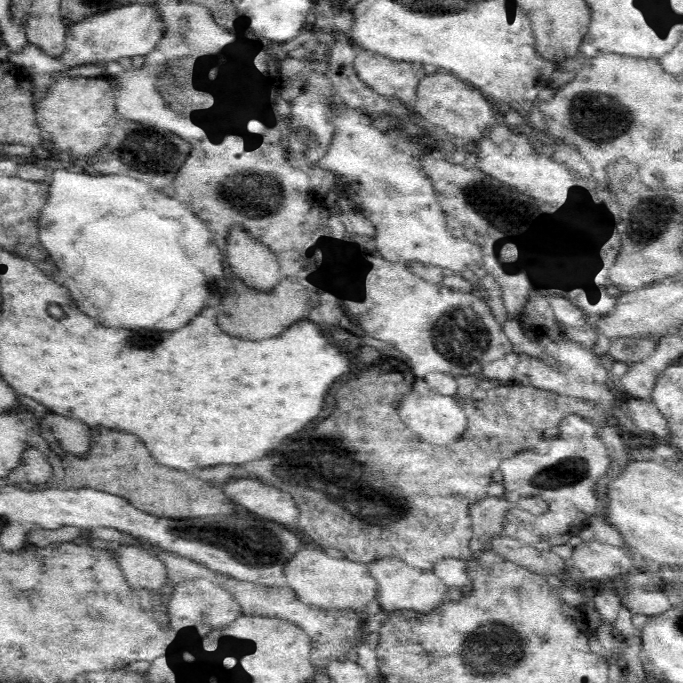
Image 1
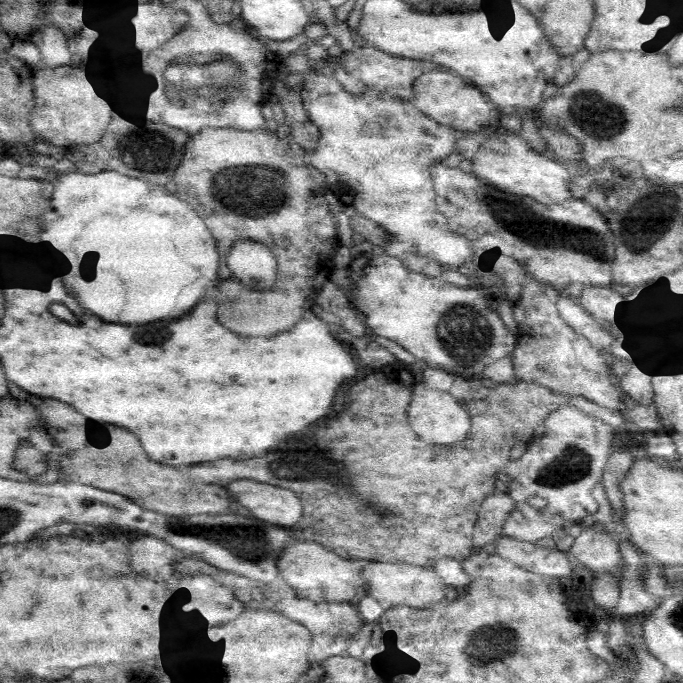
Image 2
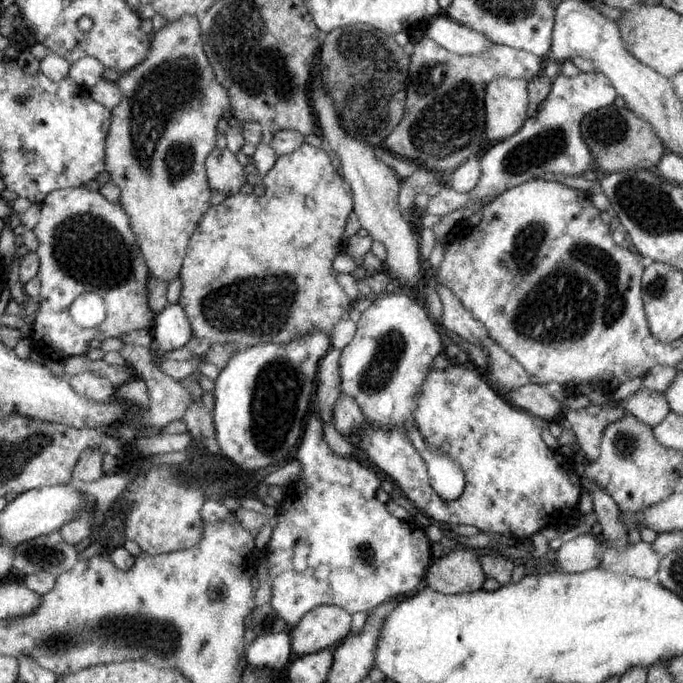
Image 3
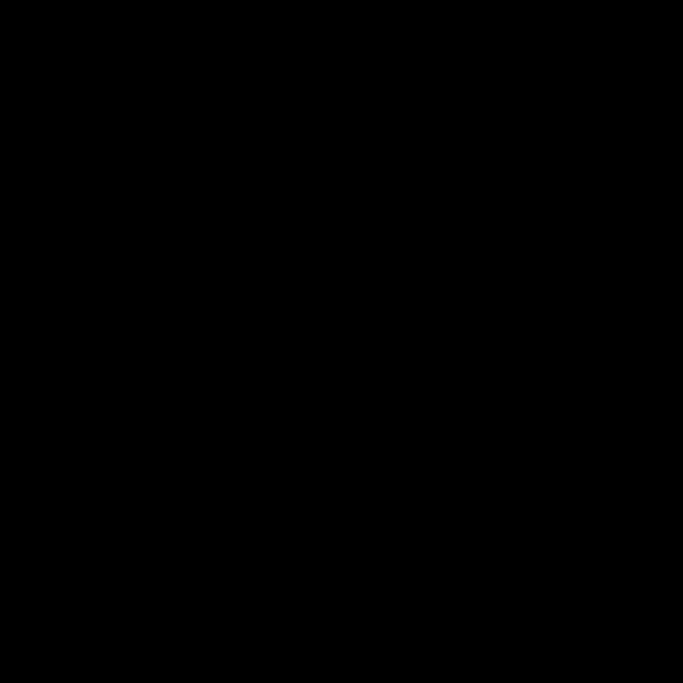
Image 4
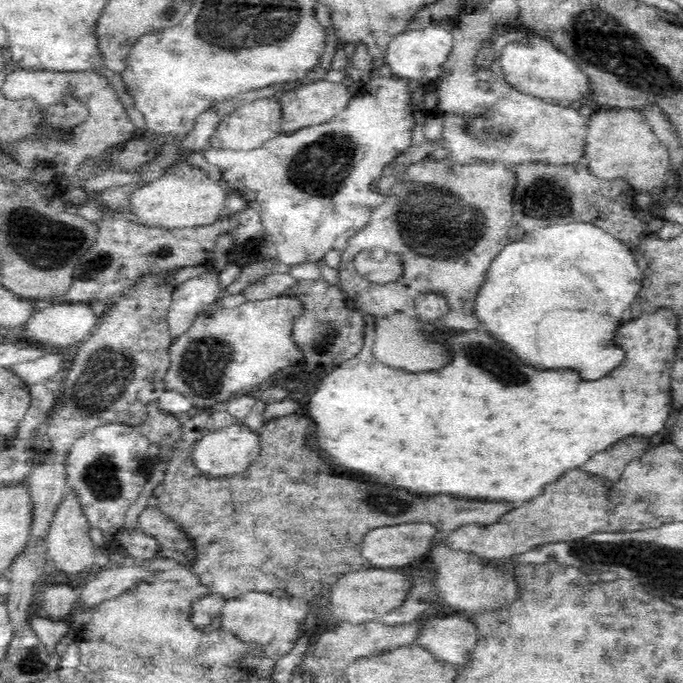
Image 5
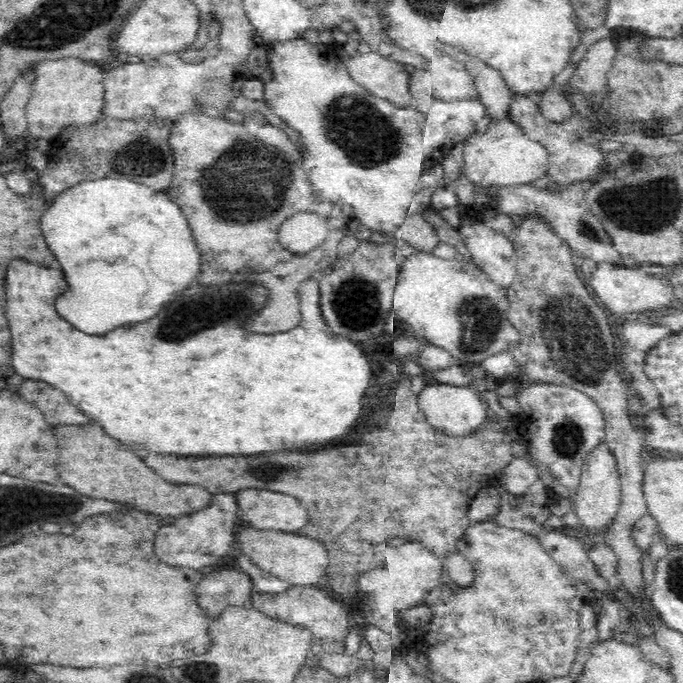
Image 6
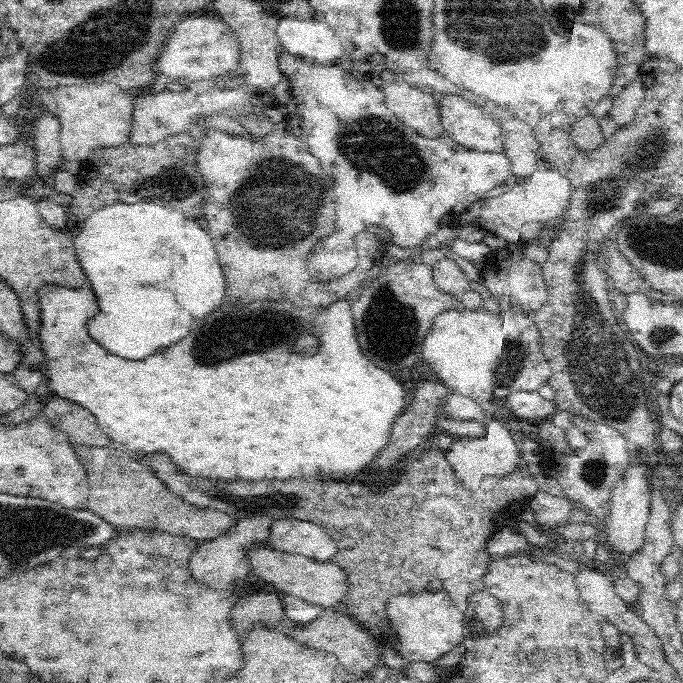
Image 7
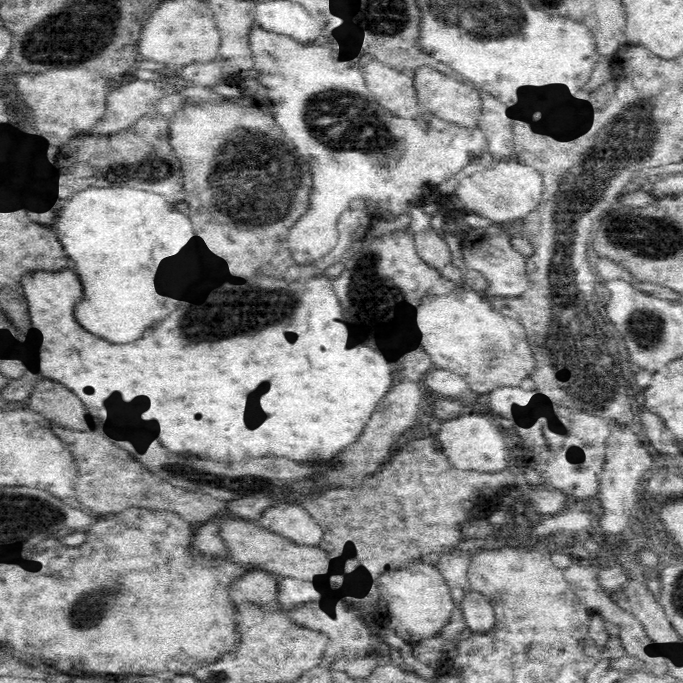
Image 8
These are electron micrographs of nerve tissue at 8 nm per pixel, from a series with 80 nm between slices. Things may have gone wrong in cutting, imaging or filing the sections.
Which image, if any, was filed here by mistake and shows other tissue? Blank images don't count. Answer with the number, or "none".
3

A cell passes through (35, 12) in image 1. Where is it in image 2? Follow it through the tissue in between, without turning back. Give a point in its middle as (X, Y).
(53, 50)

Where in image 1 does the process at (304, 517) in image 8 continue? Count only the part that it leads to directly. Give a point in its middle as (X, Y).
(257, 497)

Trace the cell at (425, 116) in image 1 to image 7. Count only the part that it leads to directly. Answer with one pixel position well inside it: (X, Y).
(472, 127)

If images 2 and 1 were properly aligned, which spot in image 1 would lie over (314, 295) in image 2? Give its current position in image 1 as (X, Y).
(314, 295)

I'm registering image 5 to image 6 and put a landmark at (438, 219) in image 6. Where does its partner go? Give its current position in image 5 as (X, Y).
(247, 264)

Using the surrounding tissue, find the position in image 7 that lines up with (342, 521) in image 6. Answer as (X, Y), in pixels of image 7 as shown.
(369, 552)

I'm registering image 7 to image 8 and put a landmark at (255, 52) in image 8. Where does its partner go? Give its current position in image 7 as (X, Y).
(279, 68)

